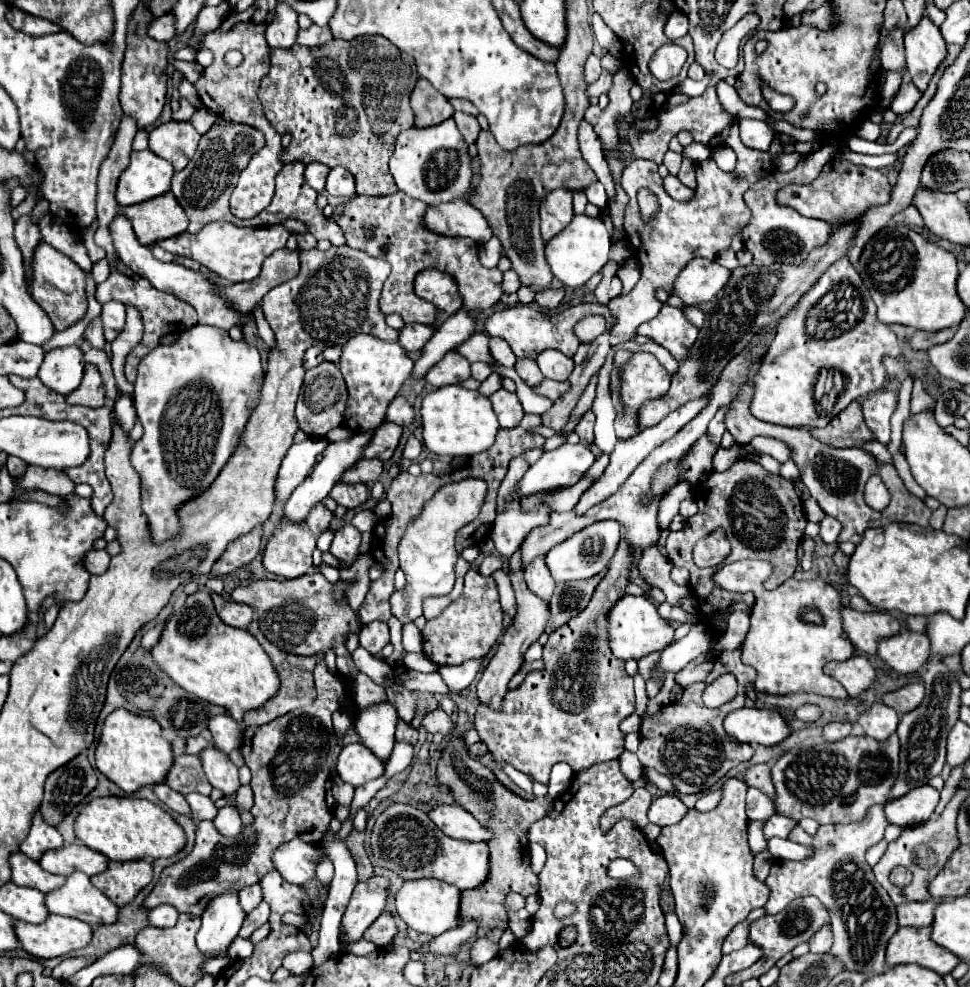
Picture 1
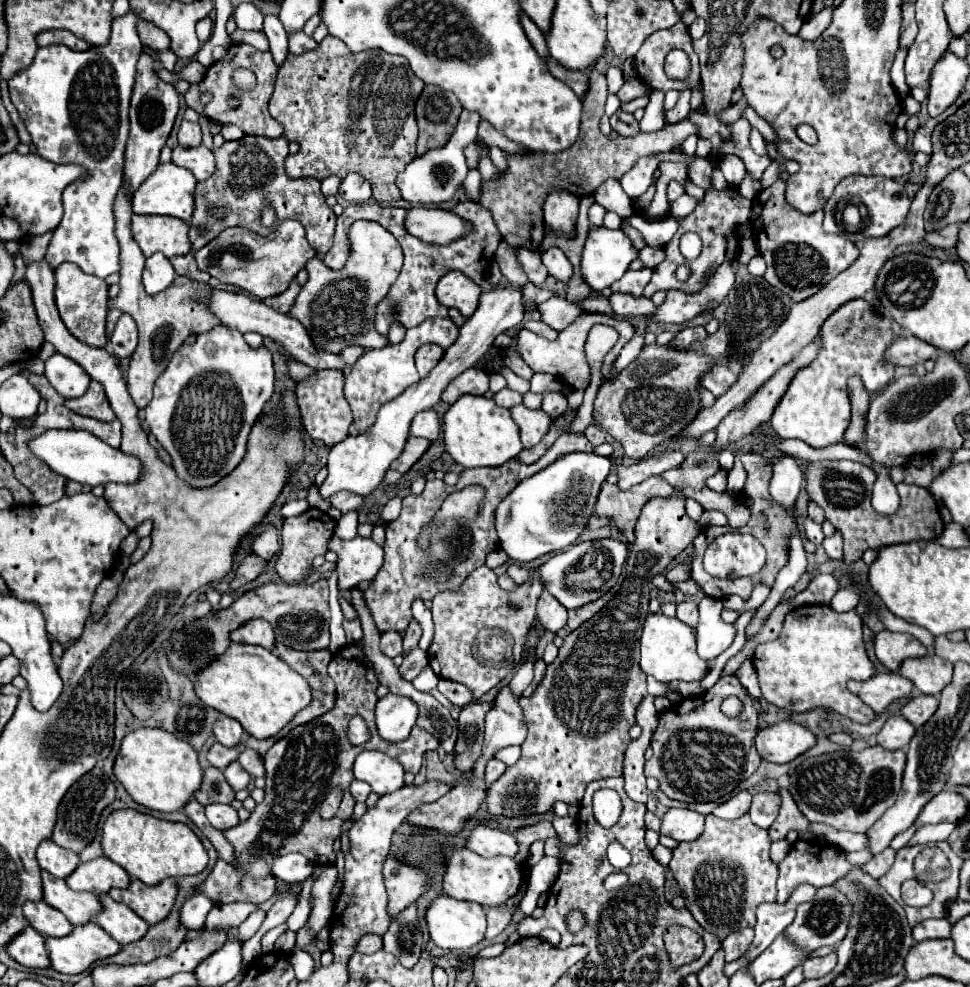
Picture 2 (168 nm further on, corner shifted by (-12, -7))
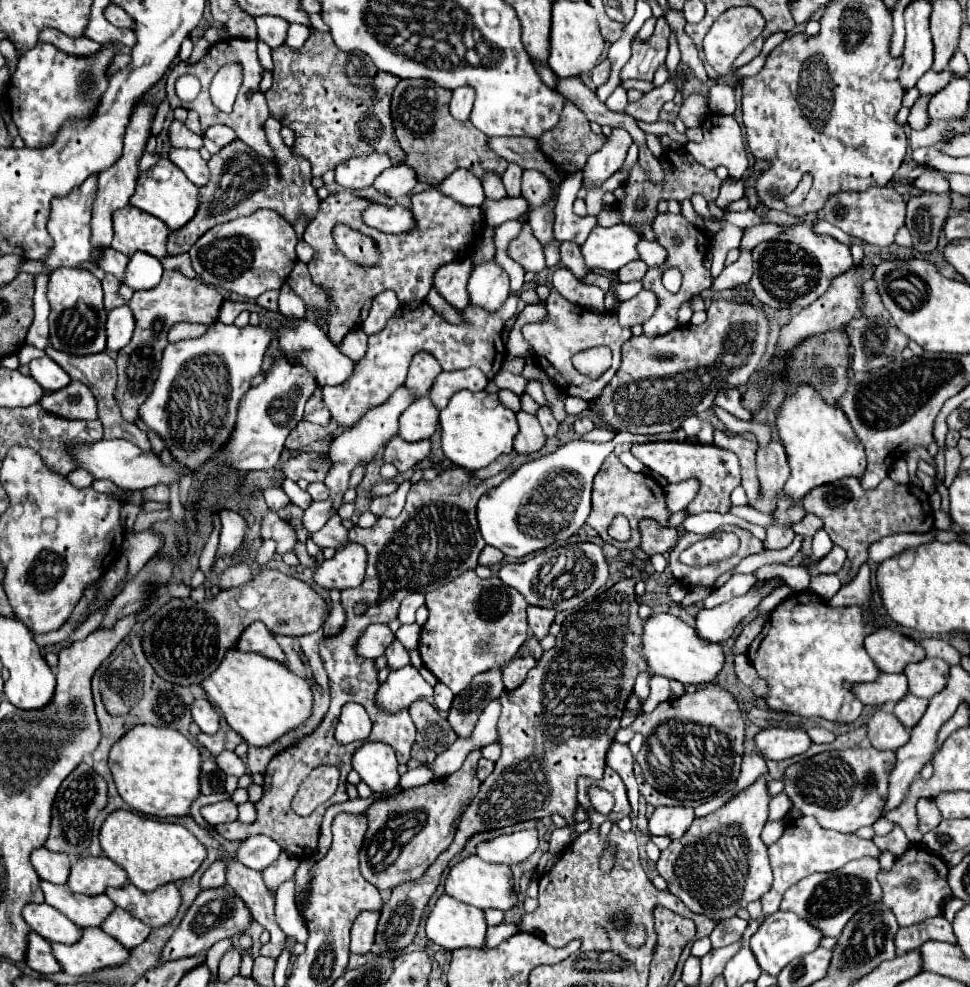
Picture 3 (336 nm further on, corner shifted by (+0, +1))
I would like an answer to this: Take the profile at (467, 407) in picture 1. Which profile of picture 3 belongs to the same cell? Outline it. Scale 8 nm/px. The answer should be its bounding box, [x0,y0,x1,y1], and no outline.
[440,391,520,469]

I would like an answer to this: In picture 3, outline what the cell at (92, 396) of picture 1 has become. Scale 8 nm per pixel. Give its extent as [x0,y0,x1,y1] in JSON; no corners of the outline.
[40,381,98,421]

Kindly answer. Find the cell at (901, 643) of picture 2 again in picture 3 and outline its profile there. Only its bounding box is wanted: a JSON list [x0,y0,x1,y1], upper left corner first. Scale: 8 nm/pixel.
[866,627,926,673]

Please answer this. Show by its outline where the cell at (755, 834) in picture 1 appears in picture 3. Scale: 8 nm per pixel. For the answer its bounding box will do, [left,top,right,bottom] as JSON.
[770,793,792,819]

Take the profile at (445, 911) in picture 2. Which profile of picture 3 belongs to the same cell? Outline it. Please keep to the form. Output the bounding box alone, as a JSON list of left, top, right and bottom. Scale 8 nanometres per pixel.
[426,895,486,951]

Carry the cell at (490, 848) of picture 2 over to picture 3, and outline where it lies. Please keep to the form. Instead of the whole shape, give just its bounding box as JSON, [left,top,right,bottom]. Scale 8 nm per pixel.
[478,829,538,865]

